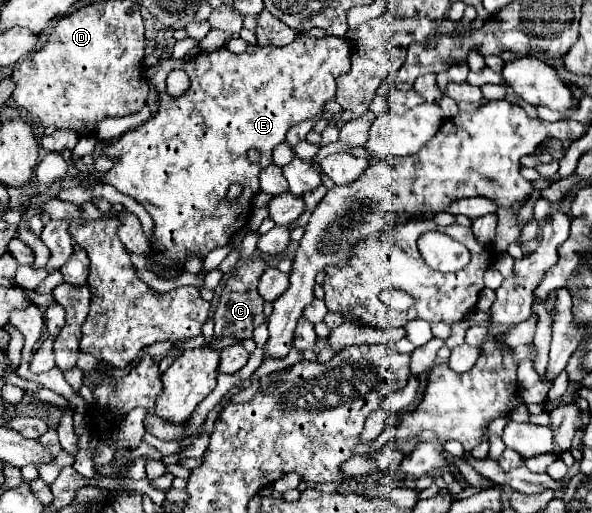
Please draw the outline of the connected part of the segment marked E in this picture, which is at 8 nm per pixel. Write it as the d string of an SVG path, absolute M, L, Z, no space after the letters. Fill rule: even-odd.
M299 35L293 43L283 47L259 47L251 45L245 53L235 55L227 47L219 47L213 53L199 51L189 61L179 59L161 59L157 65L145 71L145 77L155 83L159 91L159 109L137 129L125 131L117 137L109 155L119 155L119 161L105 173L105 181L117 187L121 193L139 201L147 213L155 221L153 241L155 247L163 251L161 263L165 267L173 263L185 263L189 253L201 253L203 257L215 247L227 245L227 241L241 227L247 225L247 217L253 209L253 197L261 191L259 187L259 171L271 165L273 149L285 141L285 133L311 117L323 113L327 101L335 99L335 79L349 71L351 63L351 47L343 37L303 37ZM183 69L189 75L189 89L181 97L171 97L165 89L165 79L169 71ZM257 147L261 159L257 165L247 161L247 151ZM231 183L239 183L243 187L243 195L235 203L223 201Z

